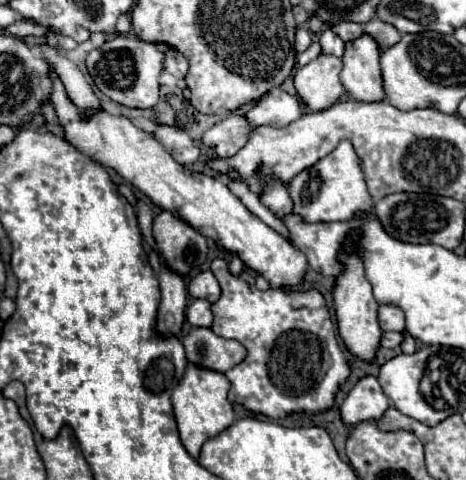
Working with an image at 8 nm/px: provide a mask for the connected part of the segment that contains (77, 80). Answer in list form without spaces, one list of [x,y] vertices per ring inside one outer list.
[[[42,45],[42,51],[44,51],[44,59],[60,75],[70,99],[76,103],[82,115],[92,115],[96,109],[100,109],[100,101],[94,95],[92,87],[86,83],[80,69],[70,59],[60,57],[52,45]]]

